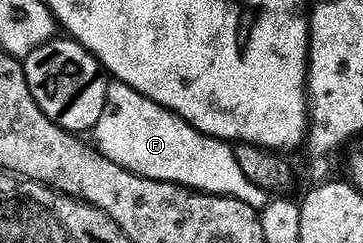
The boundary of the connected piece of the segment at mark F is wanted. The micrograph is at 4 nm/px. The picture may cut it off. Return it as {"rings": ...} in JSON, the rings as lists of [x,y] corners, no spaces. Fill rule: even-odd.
{"rings":[[[109,82],[106,105],[94,128],[95,135],[101,156],[143,179],[176,183],[206,195],[227,195],[257,209],[270,202],[269,192],[251,183],[246,173],[242,173],[235,150],[225,140],[196,131],[179,115],[125,83]]]}

